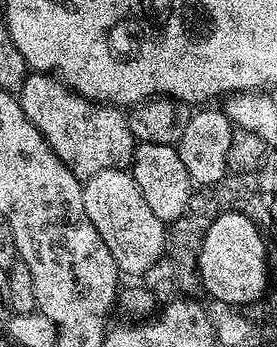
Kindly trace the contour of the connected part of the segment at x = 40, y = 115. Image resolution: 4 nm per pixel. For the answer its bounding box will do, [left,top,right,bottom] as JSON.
[17,73,136,180]

